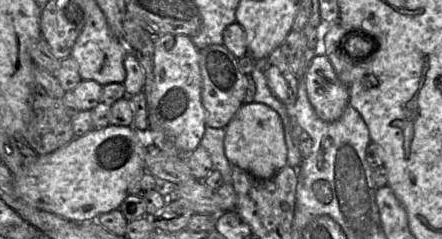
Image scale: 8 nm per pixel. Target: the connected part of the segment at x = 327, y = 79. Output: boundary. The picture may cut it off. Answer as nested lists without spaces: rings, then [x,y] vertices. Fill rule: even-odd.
[[[326,55],[314,56],[305,74],[308,100],[319,118],[338,120],[349,104],[349,90],[337,77]]]

